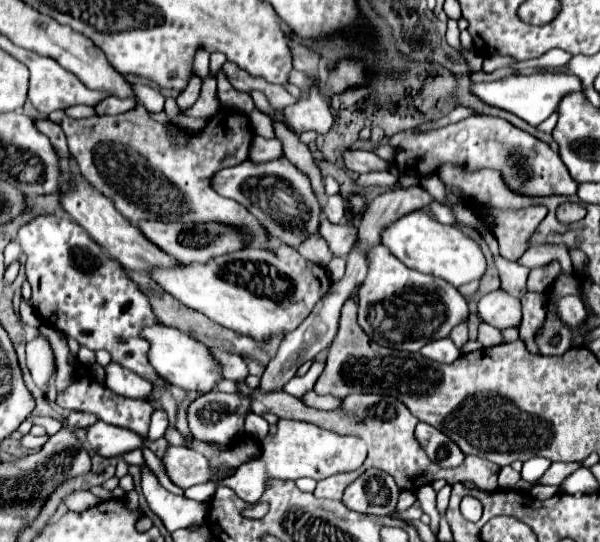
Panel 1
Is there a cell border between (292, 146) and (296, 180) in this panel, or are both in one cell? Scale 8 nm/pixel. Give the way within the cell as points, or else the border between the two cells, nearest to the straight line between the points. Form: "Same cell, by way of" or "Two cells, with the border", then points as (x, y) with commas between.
Two cells, with the border (284, 155), (301, 172), (309, 176), (311, 186), (322, 207)

